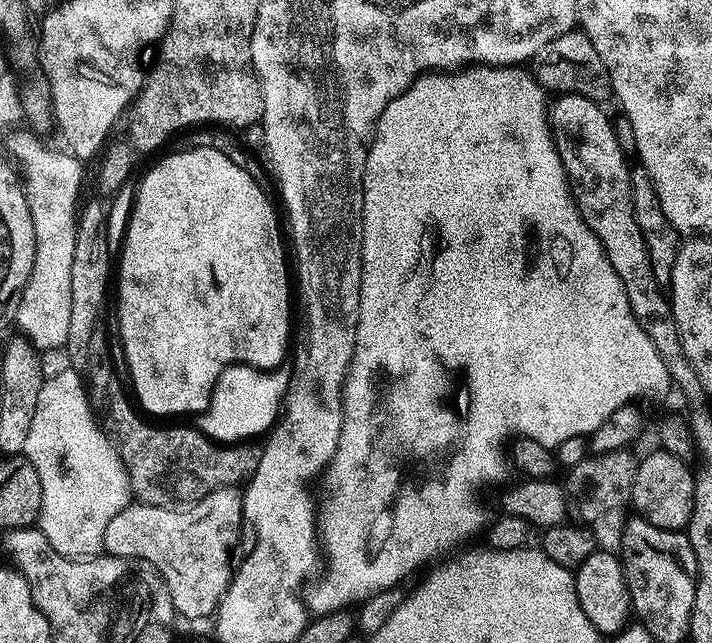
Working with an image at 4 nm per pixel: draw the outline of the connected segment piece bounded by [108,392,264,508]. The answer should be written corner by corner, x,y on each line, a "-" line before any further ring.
116,392
108,400
108,408
112,411
112,424
116,427
114,440
128,471
128,487
139,503
159,508
188,506
220,488
243,485
252,472
258,470
258,462
262,462
264,453
259,443
217,442
205,436
196,426
159,428
156,424
147,424
143,420
145,417
129,400

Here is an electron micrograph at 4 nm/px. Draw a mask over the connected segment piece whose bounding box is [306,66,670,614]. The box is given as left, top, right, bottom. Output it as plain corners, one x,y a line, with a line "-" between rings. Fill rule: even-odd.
468,66
463,70
452,70
447,74
425,74
419,76
401,96
394,98
386,110
382,110
380,119
376,122
374,139
368,145
368,157
364,167
364,233
362,234
362,250
360,251
360,301
358,302
358,322
356,323
356,346
352,350
352,363
348,365
348,375
344,377
344,425
340,431
340,441
336,447
336,455
323,473
324,492
328,497
318,504
318,540
322,545
322,556
328,559
328,569
324,577
317,582
316,588
306,592
306,604
313,613
320,614
347,609
348,604
359,605
369,600
374,594
385,592
388,588
397,587
423,560
432,560
440,551
448,552
459,540
464,540
472,532
476,519
480,516
480,508
476,505
476,495
483,484
492,484
504,476
504,471
510,468
510,460
506,455
505,445
513,438
533,440
542,446
555,449
566,438
575,436
587,437
595,428
602,426
614,410
623,404
635,401
636,394
642,392
664,392
670,388
669,376
661,358
638,325
631,313
630,302
627,301
626,290
623,289
622,280
614,272
610,260
604,253
604,248
599,238
592,232
576,208
576,200
568,185
568,176
563,168
562,158
556,149
555,138
552,134
550,123
550,104
544,101
545,89
541,88
523,67
520,66
-
372,392
380,392
377,398

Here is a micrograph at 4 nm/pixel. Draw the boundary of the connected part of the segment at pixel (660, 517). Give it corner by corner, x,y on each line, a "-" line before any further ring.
655,450
641,459
634,474
631,507
636,507
635,515
662,530
679,532
687,529
694,510
694,490
696,478
693,469
687,468
685,461
663,450

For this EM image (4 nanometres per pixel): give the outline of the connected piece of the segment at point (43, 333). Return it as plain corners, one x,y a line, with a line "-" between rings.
27,131
7,133
7,155
18,165
36,239
33,266
26,286
20,291
19,301
14,309
14,320
16,316
20,323
19,331
32,341
35,348
60,350
65,347
69,333
70,266
73,265
78,214
78,204
75,202
82,164
67,151
55,152
54,149
47,148
34,136
36,134
33,131

